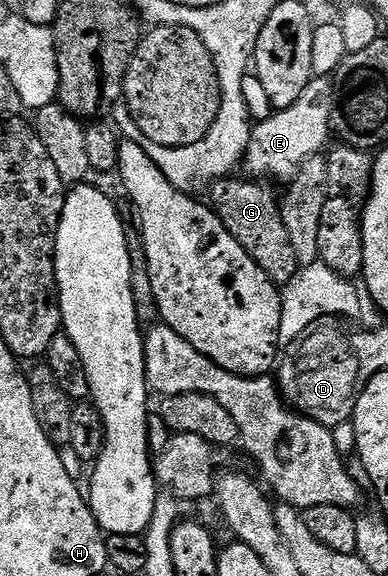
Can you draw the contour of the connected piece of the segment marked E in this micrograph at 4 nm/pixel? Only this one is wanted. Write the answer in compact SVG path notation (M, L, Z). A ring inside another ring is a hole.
M314 77L292 105L275 110L268 121L254 123L244 156L246 167L251 171L249 174L254 177L275 175L283 181L294 179L296 173L300 173L304 161L319 154L331 142L330 110L333 100L333 82L326 77Z

